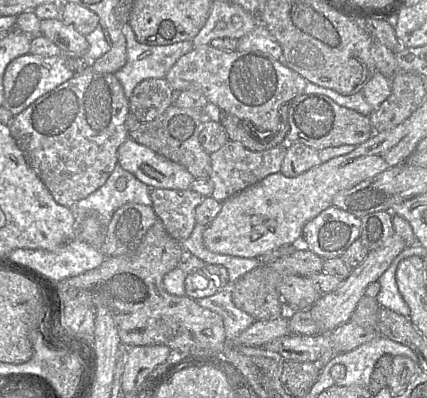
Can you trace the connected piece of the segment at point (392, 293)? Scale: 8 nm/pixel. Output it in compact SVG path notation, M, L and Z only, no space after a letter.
M397 255L387 270L379 277L377 281L381 288L375 300L380 306L409 318L409 307L400 294L396 282L396 269L402 260L403 258L400 259Z

